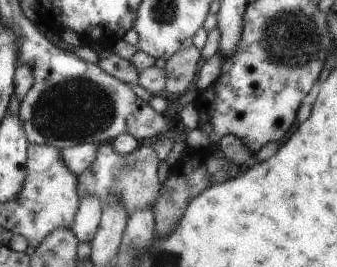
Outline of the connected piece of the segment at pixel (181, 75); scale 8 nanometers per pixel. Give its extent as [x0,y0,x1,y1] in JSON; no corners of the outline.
[165,46,201,95]

